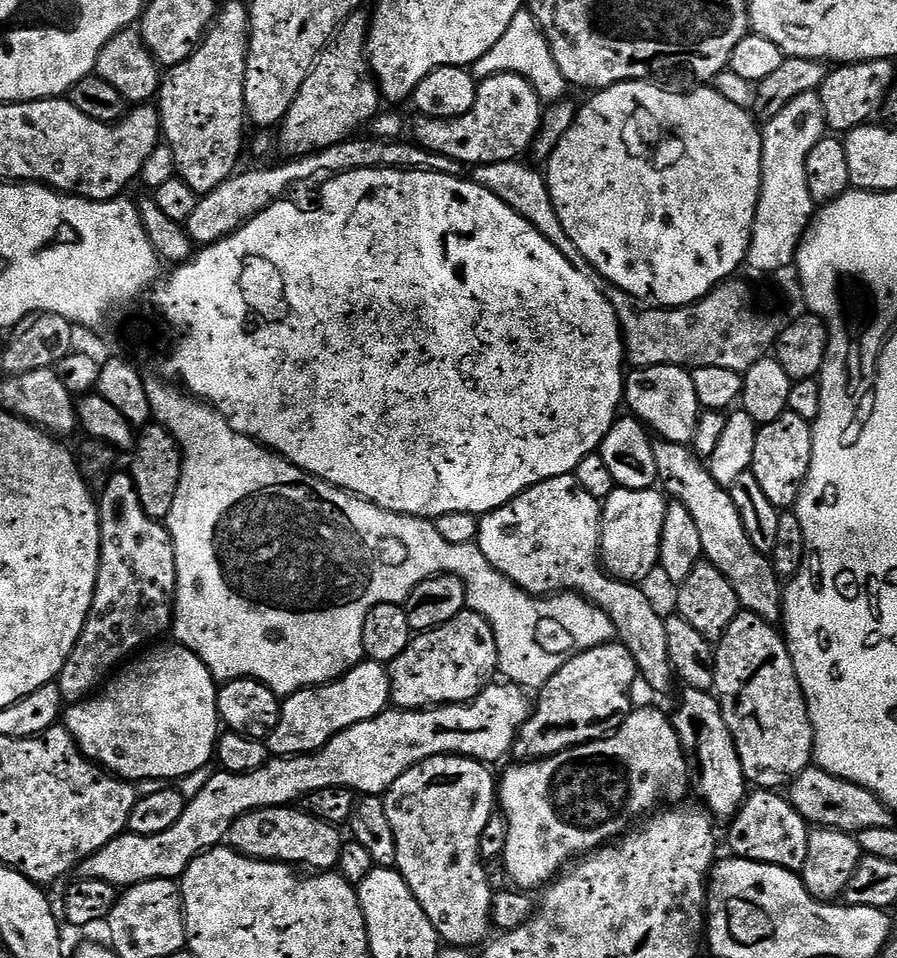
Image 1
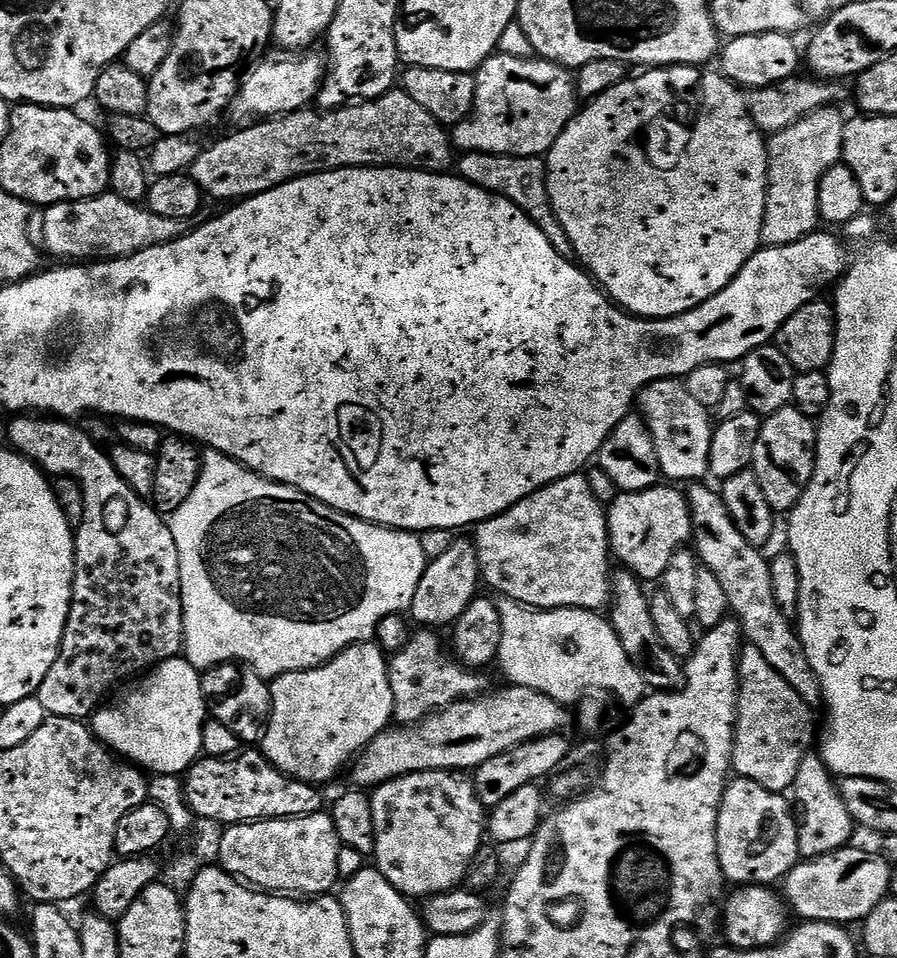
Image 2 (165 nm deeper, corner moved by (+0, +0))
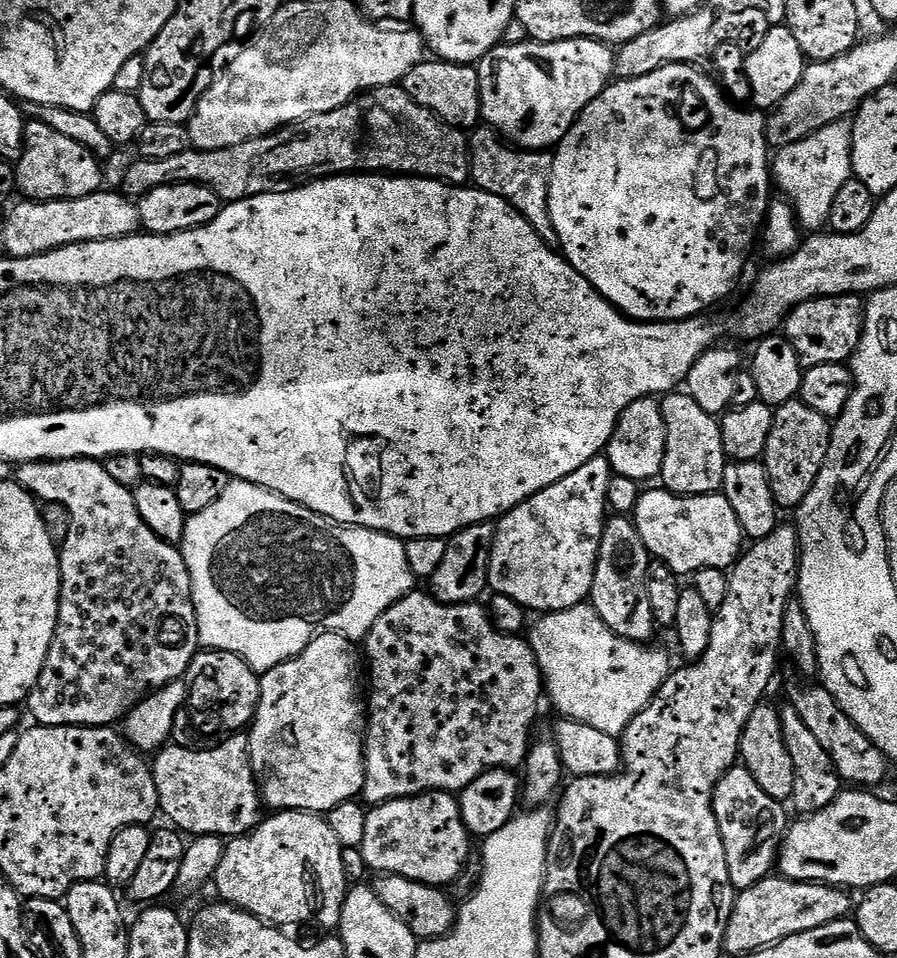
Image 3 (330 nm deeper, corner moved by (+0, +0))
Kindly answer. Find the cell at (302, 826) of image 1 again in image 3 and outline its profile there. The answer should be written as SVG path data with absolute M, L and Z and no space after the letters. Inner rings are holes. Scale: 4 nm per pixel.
M287 810L277 811L272 817L261 819L252 831L244 836L233 836L225 843L224 857L218 866L214 877L214 885L220 891L219 899L225 904L231 904L234 908L241 908L243 912L249 912L251 916L256 916L273 926L288 926L284 924L321 924L324 928L335 929L340 923L340 911L344 905L344 900L348 897L350 881L346 878L346 870L342 866L342 854L338 838L334 838L334 830L330 830L327 819L323 815L315 812L289 812Z

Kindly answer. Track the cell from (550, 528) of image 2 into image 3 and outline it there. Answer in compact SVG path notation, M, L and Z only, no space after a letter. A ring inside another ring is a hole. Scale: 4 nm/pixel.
M601 454L499 517L489 554L487 587L497 596L514 598L514 602L536 614L561 612L585 603L592 594L598 550L609 511L606 486L613 475L607 455Z

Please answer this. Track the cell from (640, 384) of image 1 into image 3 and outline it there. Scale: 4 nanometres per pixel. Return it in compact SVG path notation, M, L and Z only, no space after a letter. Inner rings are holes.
M684 390L667 393L660 400L660 409L666 422L666 450L659 475L663 487L680 496L719 493L724 486L726 463L719 419L702 410L702 406Z

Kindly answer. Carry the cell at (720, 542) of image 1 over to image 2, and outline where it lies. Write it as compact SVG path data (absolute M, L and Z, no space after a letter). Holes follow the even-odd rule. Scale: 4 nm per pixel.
M696 482L687 489L688 508L692 512L694 529L694 551L703 567L711 570L722 582L722 590L726 590L729 609L742 627L747 643L753 648L762 650L762 658L798 690L798 694L810 706L821 703L820 679L810 666L810 658L806 658L806 650L800 641L799 631L793 621L778 610L778 602L774 602L774 585L770 582L770 563L764 560L764 552L756 548L746 538L742 538L742 530L734 526L734 518L730 518L730 510L726 510L726 502L719 491L707 488L707 483Z

